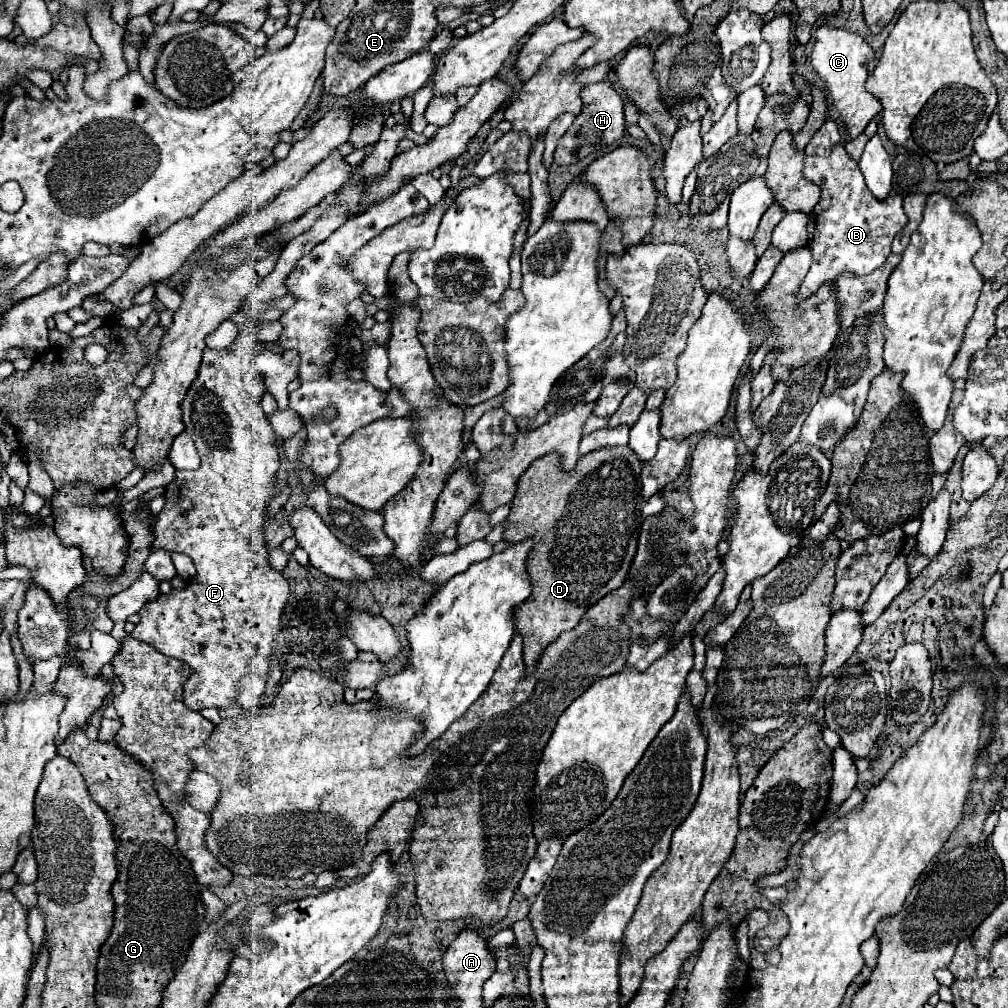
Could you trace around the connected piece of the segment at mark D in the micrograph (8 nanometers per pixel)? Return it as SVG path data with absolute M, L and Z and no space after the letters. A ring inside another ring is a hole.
M603 447L583 455L573 471L563 469L559 453L547 453L545 457L533 461L519 477L503 539L507 545L513 545L533 537L533 549L527 557L527 573L533 583L533 593L523 605L517 607L515 617L517 633L523 635L523 659L527 661L529 671L533 671L541 649L555 641L563 631L573 629L589 605L621 587L635 555L639 527L643 521L641 505L645 497L641 491L641 467L643 463L631 447Z

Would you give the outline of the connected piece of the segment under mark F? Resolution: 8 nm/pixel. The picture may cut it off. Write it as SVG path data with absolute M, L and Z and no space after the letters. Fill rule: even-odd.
M249 321L241 327L241 333L229 349L203 351L197 379L179 405L185 427L193 427L193 441L201 455L201 467L197 471L176 470L175 481L165 489L165 506L153 525L153 541L157 547L185 553L193 559L197 567L197 575L191 579L193 587L173 589L169 595L159 595L155 603L147 603L139 611L141 621L131 633L135 639L153 645L163 655L177 657L191 667L193 673L185 683L183 703L193 711L205 707L229 709L231 705L237 705L239 681L245 675L261 677L263 681L269 679L273 641L281 633L281 617L291 595L287 577L269 565L269 549L263 529L267 501L273 497L281 461L275 445L275 431L259 405L263 391L255 393L251 387L251 381L261 377L253 363L261 349L261 341L257 341L253 329L255 323Z

